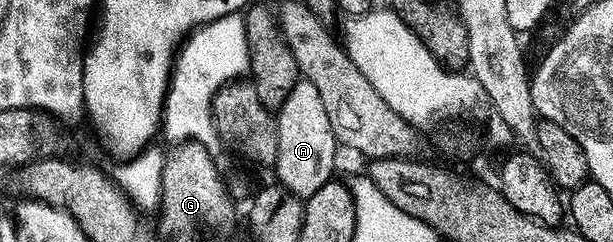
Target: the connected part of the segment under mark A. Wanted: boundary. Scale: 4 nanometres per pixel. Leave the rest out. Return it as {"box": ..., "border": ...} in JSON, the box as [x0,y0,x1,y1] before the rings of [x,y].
{"box":[273,78,337,198],"border":[[[304,78],[296,82],[277,111],[277,123],[279,145],[273,171],[279,175],[278,183],[300,198],[317,194],[317,190],[321,190],[321,186],[325,186],[325,182],[329,182],[336,175],[337,143],[328,115],[325,114],[324,103],[321,102],[320,91],[313,86],[313,82]]]}

